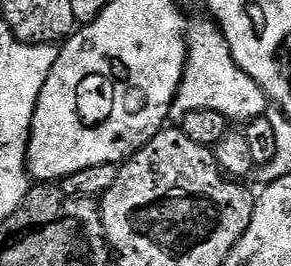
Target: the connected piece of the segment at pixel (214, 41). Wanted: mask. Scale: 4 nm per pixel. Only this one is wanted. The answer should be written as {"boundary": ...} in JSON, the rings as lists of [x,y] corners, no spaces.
{"boundary":[[[196,18],[186,26],[186,59],[179,92],[169,110],[169,117],[183,121],[192,111],[218,112],[229,121],[249,122],[263,117],[270,103],[264,89],[247,76],[234,61],[219,26],[211,19]]]}

